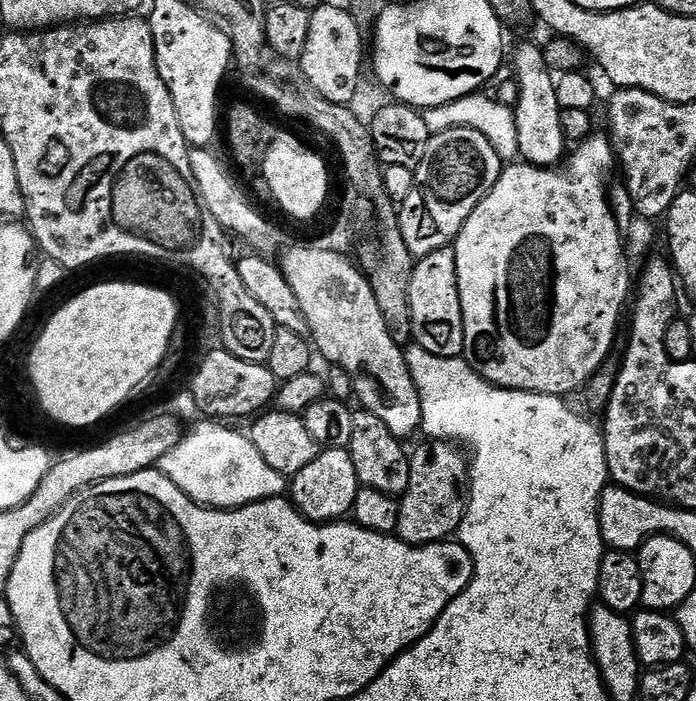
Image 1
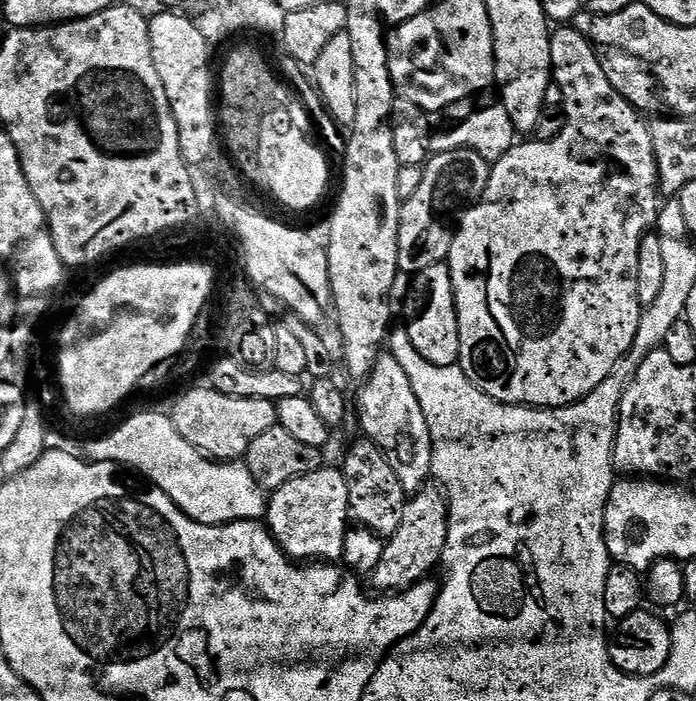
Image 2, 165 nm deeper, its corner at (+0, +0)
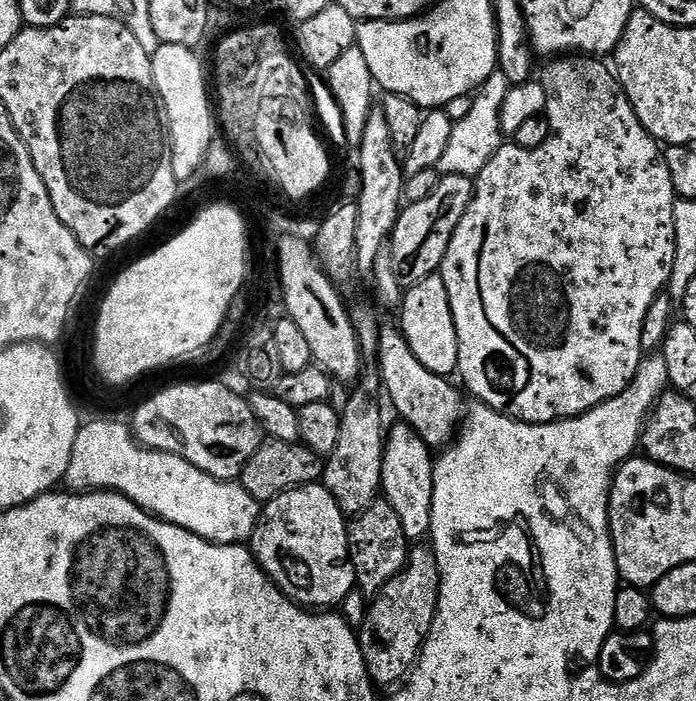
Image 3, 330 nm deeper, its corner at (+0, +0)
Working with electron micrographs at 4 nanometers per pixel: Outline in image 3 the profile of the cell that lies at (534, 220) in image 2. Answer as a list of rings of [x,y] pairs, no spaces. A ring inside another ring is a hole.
[[[561,54],[545,63],[548,65],[545,66],[544,73],[539,73],[538,79],[541,86],[546,90],[546,98],[548,99],[546,121],[548,120],[549,126],[552,127],[552,133],[537,148],[519,148],[518,145],[512,144],[516,142],[505,143],[496,151],[494,158],[490,158],[490,162],[486,162],[486,166],[481,170],[480,175],[475,177],[472,201],[466,210],[466,214],[462,214],[462,222],[458,222],[458,226],[450,238],[450,246],[446,250],[446,258],[440,266],[439,275],[443,276],[446,282],[446,294],[450,294],[450,310],[454,314],[454,326],[458,330],[458,376],[464,379],[465,385],[463,384],[463,387],[465,389],[468,387],[476,395],[473,397],[479,403],[489,404],[495,412],[500,412],[504,416],[521,420],[527,424],[549,424],[555,420],[568,420],[571,416],[580,416],[583,412],[588,412],[592,408],[597,408],[599,404],[604,404],[610,398],[620,396],[622,390],[626,390],[630,386],[640,361],[646,355],[646,349],[644,349],[644,323],[648,320],[648,311],[651,310],[652,303],[656,300],[656,295],[660,291],[663,293],[667,289],[668,279],[674,270],[674,206],[678,197],[674,190],[674,182],[670,182],[670,170],[664,161],[661,145],[646,131],[642,126],[642,122],[638,122],[638,114],[634,114],[634,110],[624,93],[624,87],[616,79],[615,71],[609,65],[607,68],[600,60],[603,59],[597,58],[592,54]]]

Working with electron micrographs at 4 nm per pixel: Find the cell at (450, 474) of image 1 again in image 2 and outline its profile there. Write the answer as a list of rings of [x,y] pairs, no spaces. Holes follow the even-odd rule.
[[[424,486],[404,501],[402,522],[398,530],[387,537],[382,550],[382,562],[372,571],[370,583],[381,593],[396,594],[419,584],[429,575],[428,571],[441,563],[444,547],[448,545],[448,502],[439,487]]]

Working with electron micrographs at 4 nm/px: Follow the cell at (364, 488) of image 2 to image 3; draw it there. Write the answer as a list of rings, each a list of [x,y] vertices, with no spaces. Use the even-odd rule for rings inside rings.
[[[377,498],[368,509],[361,512],[355,517],[348,526],[348,553],[350,554],[350,562],[356,571],[356,588],[359,591],[368,592],[367,594],[375,594],[380,588],[390,580],[397,576],[404,563],[408,561],[410,551],[410,541],[406,538],[406,534],[402,530],[402,522],[398,518],[398,514],[394,514],[394,506],[390,506],[388,501],[383,498]]]

